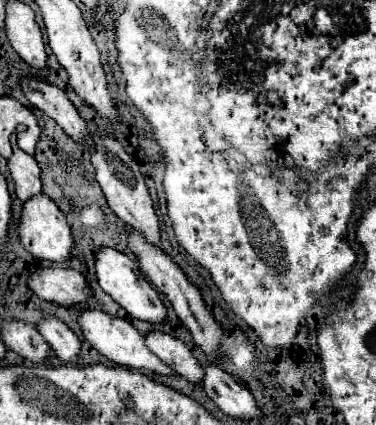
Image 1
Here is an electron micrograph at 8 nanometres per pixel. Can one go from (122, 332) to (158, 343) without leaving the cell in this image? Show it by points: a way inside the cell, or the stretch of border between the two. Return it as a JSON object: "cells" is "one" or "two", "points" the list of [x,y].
{"cells":"two","points":[[144,336],[146,346],[156,356],[158,356],[158,358],[162,362],[164,362],[164,364],[167,364],[173,370],[173,373]]}

